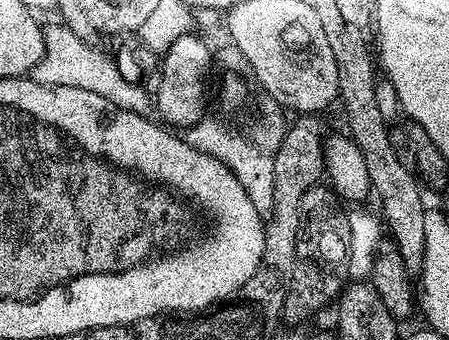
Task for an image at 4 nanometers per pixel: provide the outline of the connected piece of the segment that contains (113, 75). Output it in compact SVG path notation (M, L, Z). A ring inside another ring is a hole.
M54 20L44 27L45 55L43 60L31 71L34 82L44 86L62 86L63 88L83 88L83 92L95 92L111 104L124 110L133 110L136 114L148 115L154 109L155 102L141 86L136 86L129 78L121 75L121 70L92 42L79 40L71 28Z

